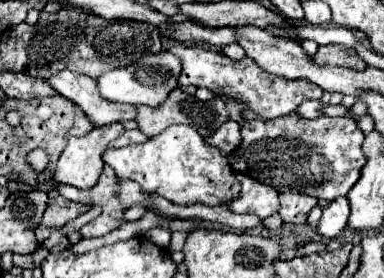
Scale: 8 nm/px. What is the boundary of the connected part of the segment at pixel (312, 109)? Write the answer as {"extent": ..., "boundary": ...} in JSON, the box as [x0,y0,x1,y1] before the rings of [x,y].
{"extent":[297,101,323,119],"boundary":[[[305,101],[299,109],[297,109],[299,117],[305,119],[317,119],[323,115],[323,103],[321,101]]]}

